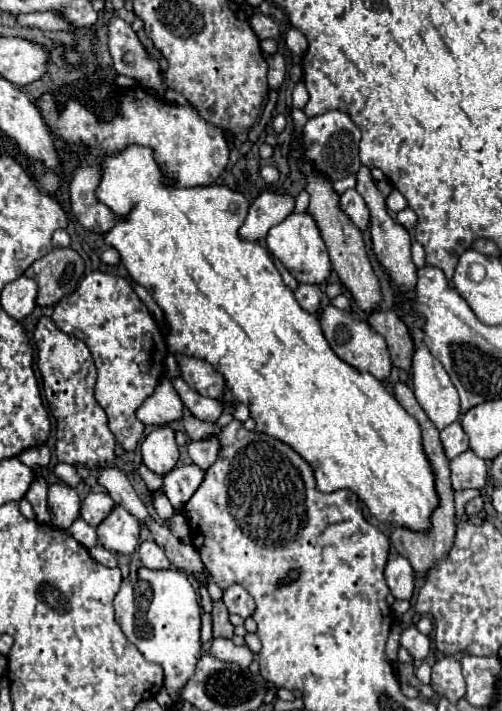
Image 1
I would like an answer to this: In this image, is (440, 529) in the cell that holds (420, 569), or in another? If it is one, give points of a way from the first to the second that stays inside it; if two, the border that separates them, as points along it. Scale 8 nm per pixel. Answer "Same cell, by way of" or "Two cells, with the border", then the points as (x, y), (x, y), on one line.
Same cell, by way of (429, 545)

